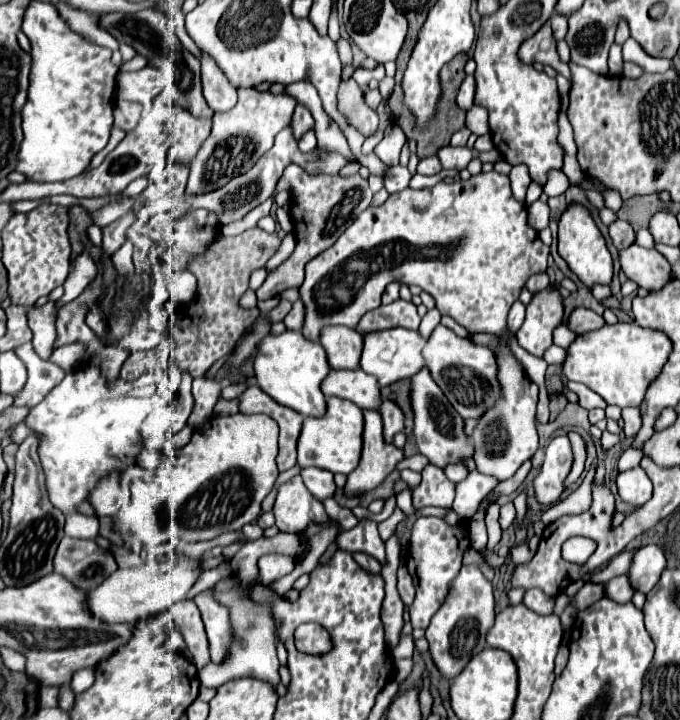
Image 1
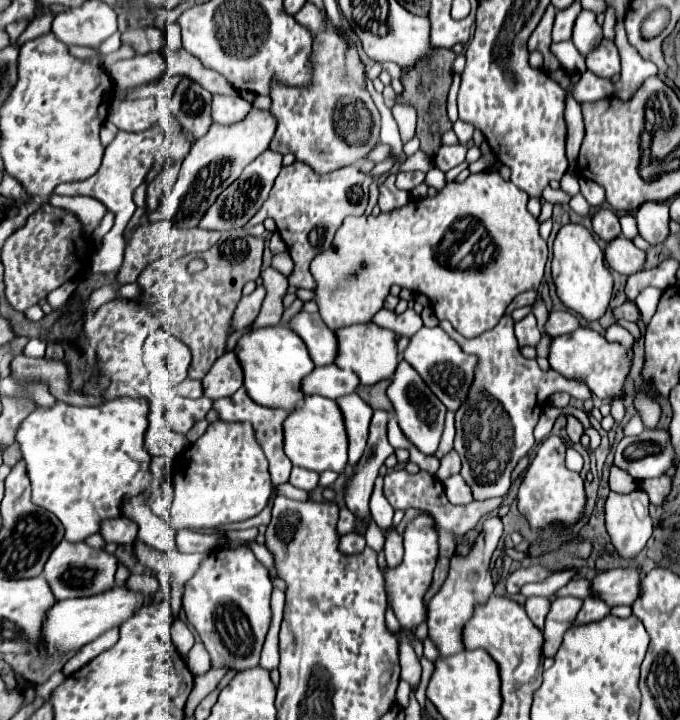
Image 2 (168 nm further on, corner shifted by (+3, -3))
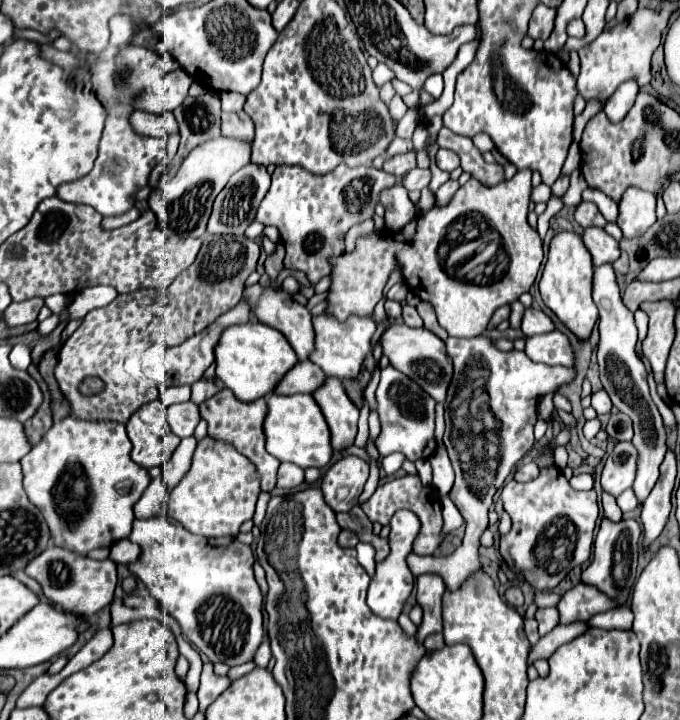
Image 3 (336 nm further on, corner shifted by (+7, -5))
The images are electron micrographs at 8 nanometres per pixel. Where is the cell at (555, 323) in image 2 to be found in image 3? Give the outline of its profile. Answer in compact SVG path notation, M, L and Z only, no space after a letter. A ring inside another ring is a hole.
M526 308L524 318L522 318L522 332L526 336L536 336L536 334L546 334L554 330L554 322L538 308Z

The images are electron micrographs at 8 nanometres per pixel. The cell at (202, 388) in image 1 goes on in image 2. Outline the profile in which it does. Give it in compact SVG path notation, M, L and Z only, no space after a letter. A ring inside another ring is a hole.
M188 378L176 386L176 392L180 396L186 396L186 398L200 398L202 396L202 382Z

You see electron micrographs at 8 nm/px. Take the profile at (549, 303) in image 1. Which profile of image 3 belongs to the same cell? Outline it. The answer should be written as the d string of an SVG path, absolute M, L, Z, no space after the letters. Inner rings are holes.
M516 300L516 302L512 302L510 304L512 306L512 314L510 314L510 326L514 328L514 330L520 330L520 324L522 324L522 316L524 316L524 306Z

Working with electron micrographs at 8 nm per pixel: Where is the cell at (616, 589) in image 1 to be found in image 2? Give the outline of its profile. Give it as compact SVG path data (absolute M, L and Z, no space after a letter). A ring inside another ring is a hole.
M588 598L588 600L584 600L584 604L582 604L582 608L580 608L580 612L578 612L576 620L574 620L574 626L598 622L598 620L602 620L602 618L608 616L608 614L610 614L610 608L608 608L602 600L598 600L598 598Z

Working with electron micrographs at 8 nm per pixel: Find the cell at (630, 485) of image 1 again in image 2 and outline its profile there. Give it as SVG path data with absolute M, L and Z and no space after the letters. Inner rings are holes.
M616 494L606 500L606 530L616 554L634 560L652 536L652 518L648 514L648 494Z

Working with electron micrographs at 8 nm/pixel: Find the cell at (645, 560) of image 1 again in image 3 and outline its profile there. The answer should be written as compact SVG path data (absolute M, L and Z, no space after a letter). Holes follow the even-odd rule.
M580 582L572 590L568 590L558 604L560 624L568 624L574 620L588 620L600 612L616 608L616 604L618 604L616 600L602 594L596 586Z

